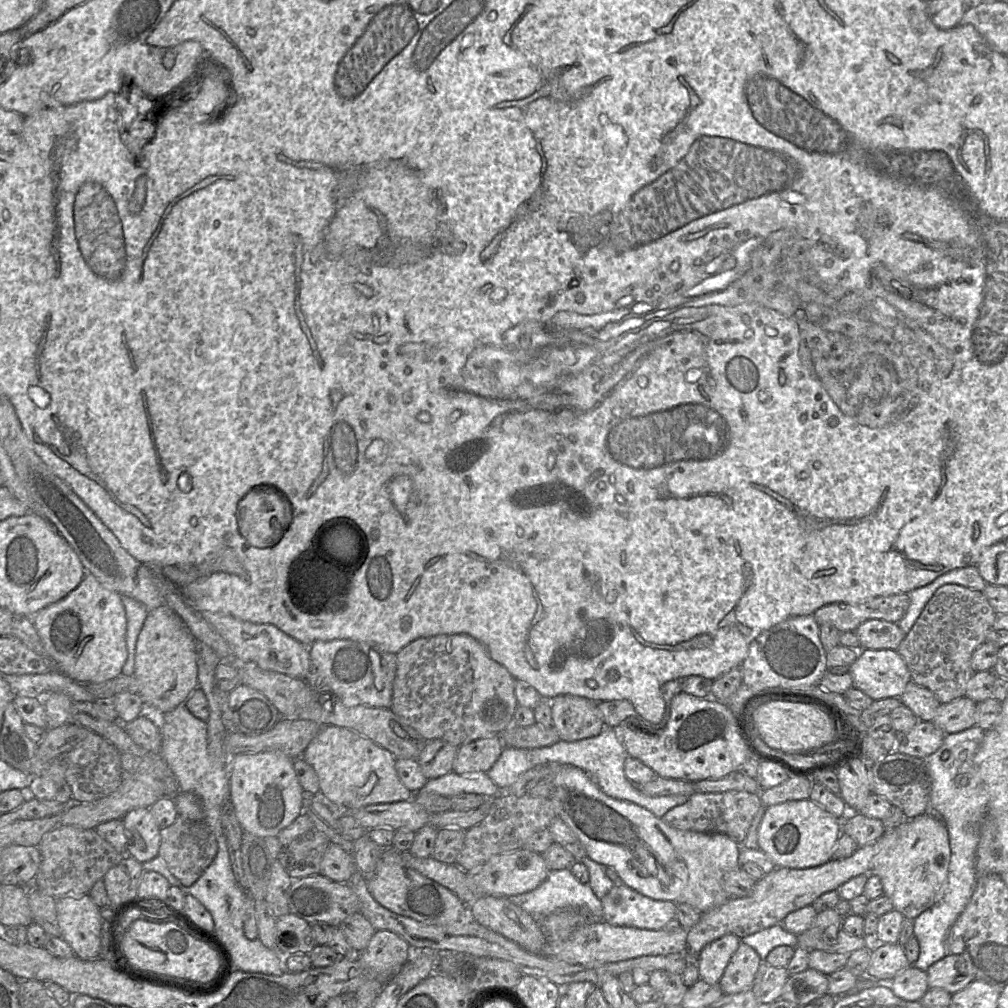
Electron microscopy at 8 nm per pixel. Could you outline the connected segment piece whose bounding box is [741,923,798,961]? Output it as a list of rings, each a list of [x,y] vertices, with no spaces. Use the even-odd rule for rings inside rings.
[[[782,923],[743,937],[741,942],[752,947],[762,961],[777,946],[798,947],[797,935],[787,931]]]

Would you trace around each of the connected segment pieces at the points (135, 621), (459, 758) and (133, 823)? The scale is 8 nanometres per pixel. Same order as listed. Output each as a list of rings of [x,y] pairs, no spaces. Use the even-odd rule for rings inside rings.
[[[122,596],[122,602],[127,618],[126,643],[128,650],[128,658],[123,666],[122,674],[133,675],[136,643],[149,611],[143,603],[128,596]]]
[[[500,736],[481,738],[463,744],[458,747],[452,772],[487,772],[498,760],[504,747]]]
[[[136,808],[122,818],[127,836],[126,854],[140,863],[158,855],[160,827],[149,808]]]

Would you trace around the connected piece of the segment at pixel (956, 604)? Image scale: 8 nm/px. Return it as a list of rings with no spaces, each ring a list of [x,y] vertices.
[[[959,584],[939,587],[897,649],[907,665],[911,680],[932,691],[940,704],[965,696],[967,684],[975,673],[971,666],[972,654],[987,641],[987,633],[997,616],[983,592]]]

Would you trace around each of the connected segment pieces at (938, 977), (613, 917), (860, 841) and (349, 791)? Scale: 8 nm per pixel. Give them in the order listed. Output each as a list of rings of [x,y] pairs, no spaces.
[[[948,954],[932,964],[926,973],[929,988],[940,988],[950,994],[964,989],[975,979],[975,967],[967,954]]]
[[[621,882],[601,902],[603,920],[614,926],[661,930],[677,912],[675,903],[651,899]]]
[[[847,813],[841,821],[841,831],[848,834],[857,844],[863,847],[876,842],[886,832],[886,823],[870,818],[861,813]]]
[[[323,726],[301,758],[315,770],[322,797],[339,807],[356,809],[372,804],[407,801],[413,796],[398,777],[393,754],[355,730]]]

